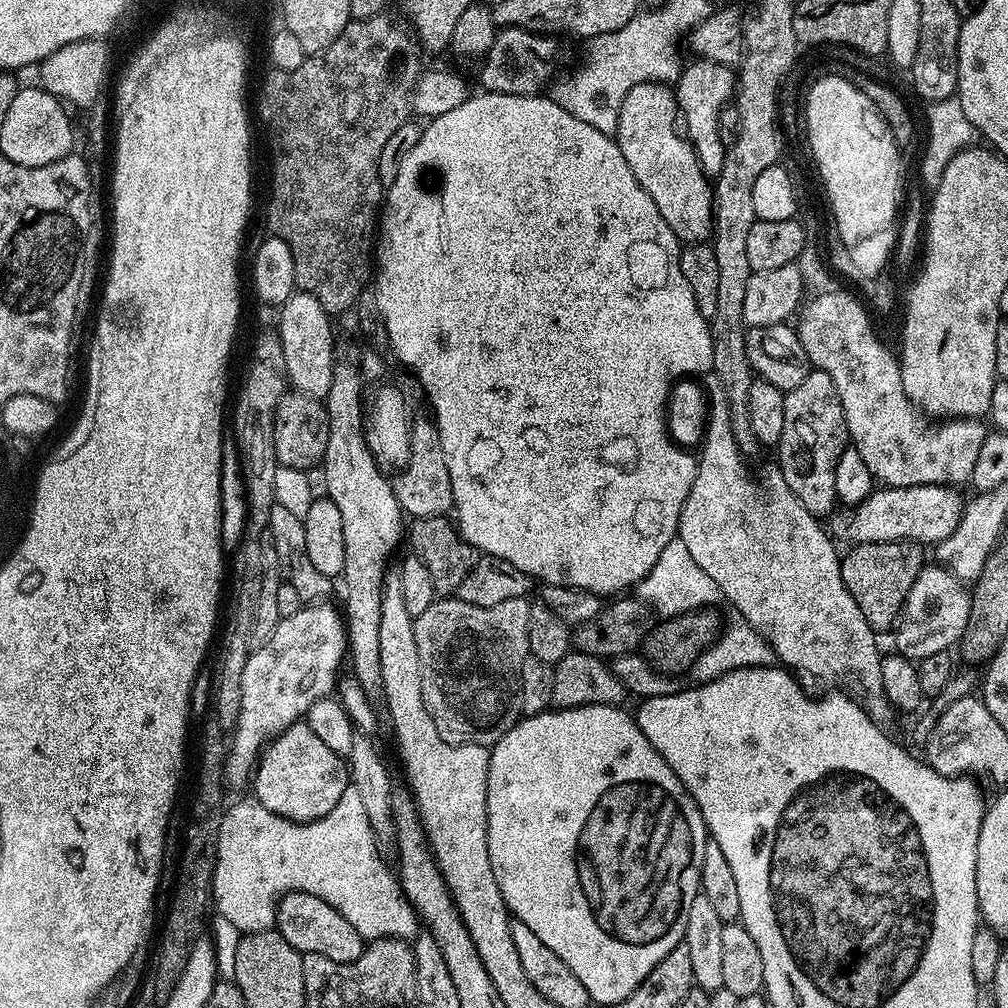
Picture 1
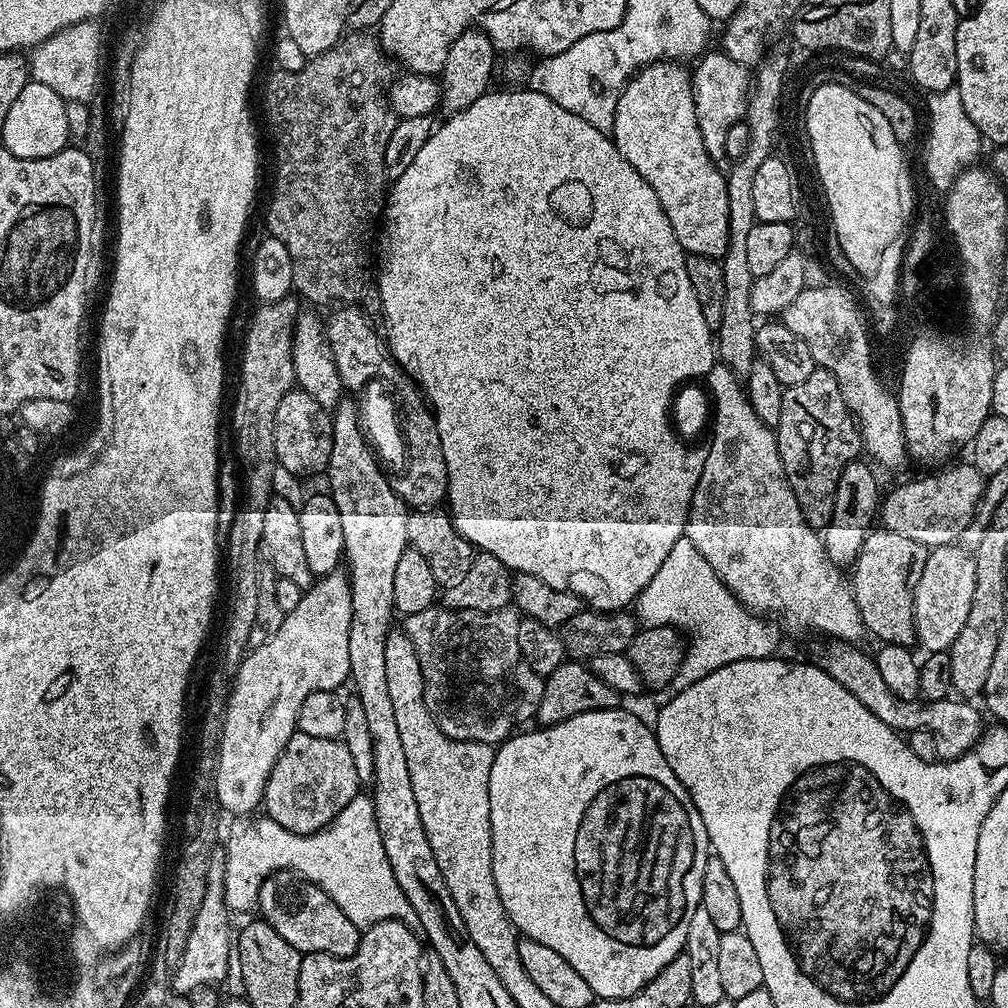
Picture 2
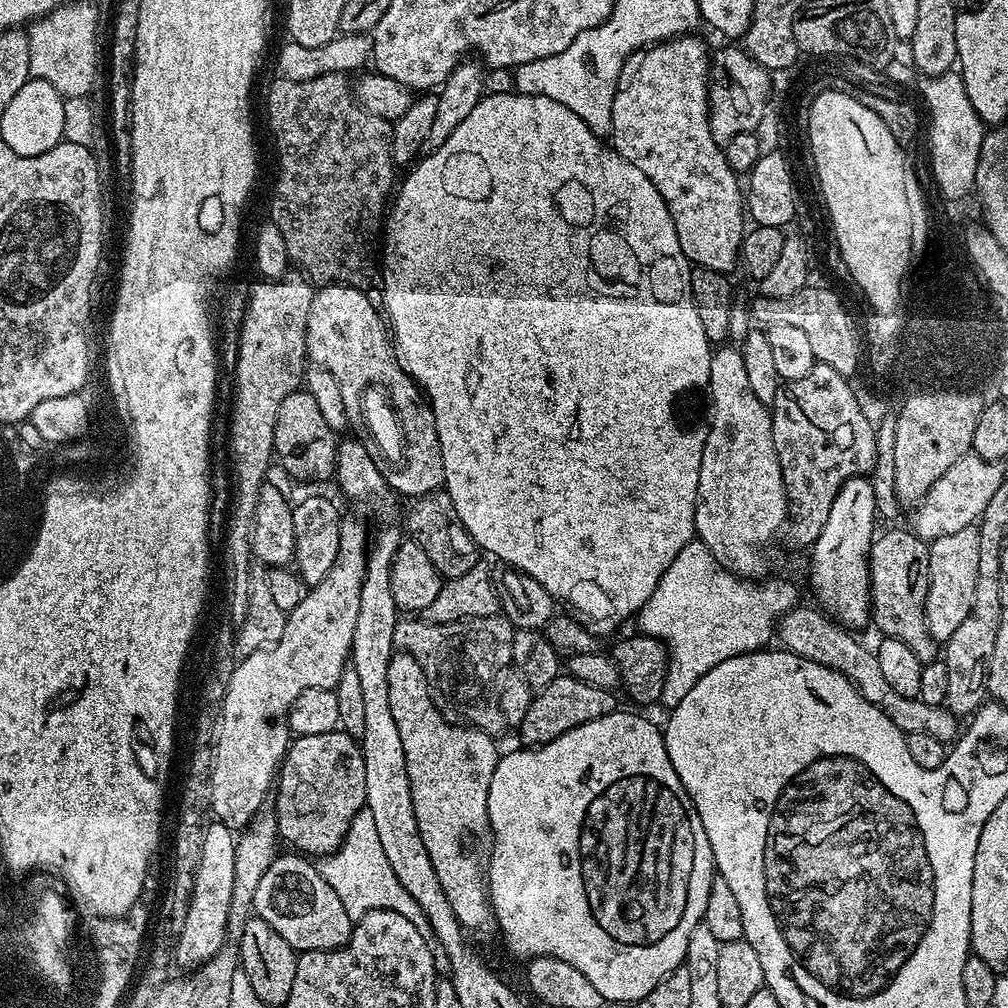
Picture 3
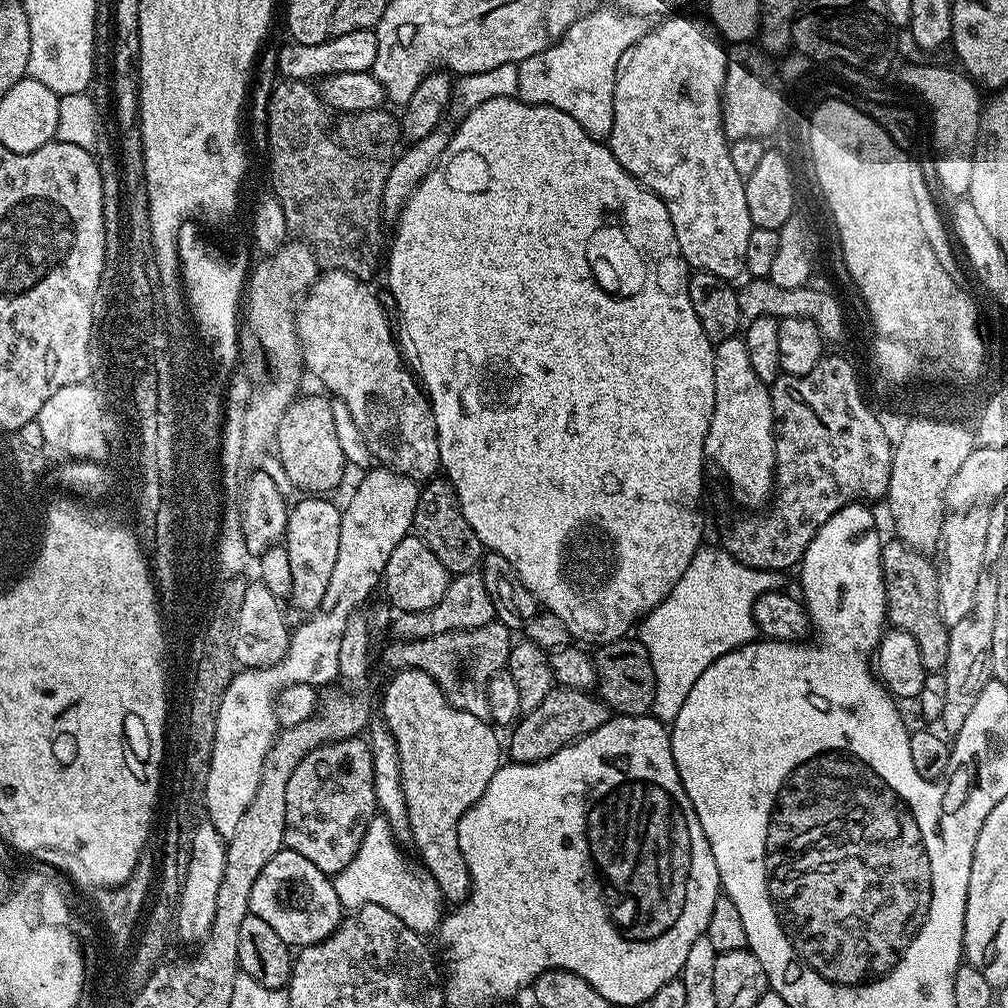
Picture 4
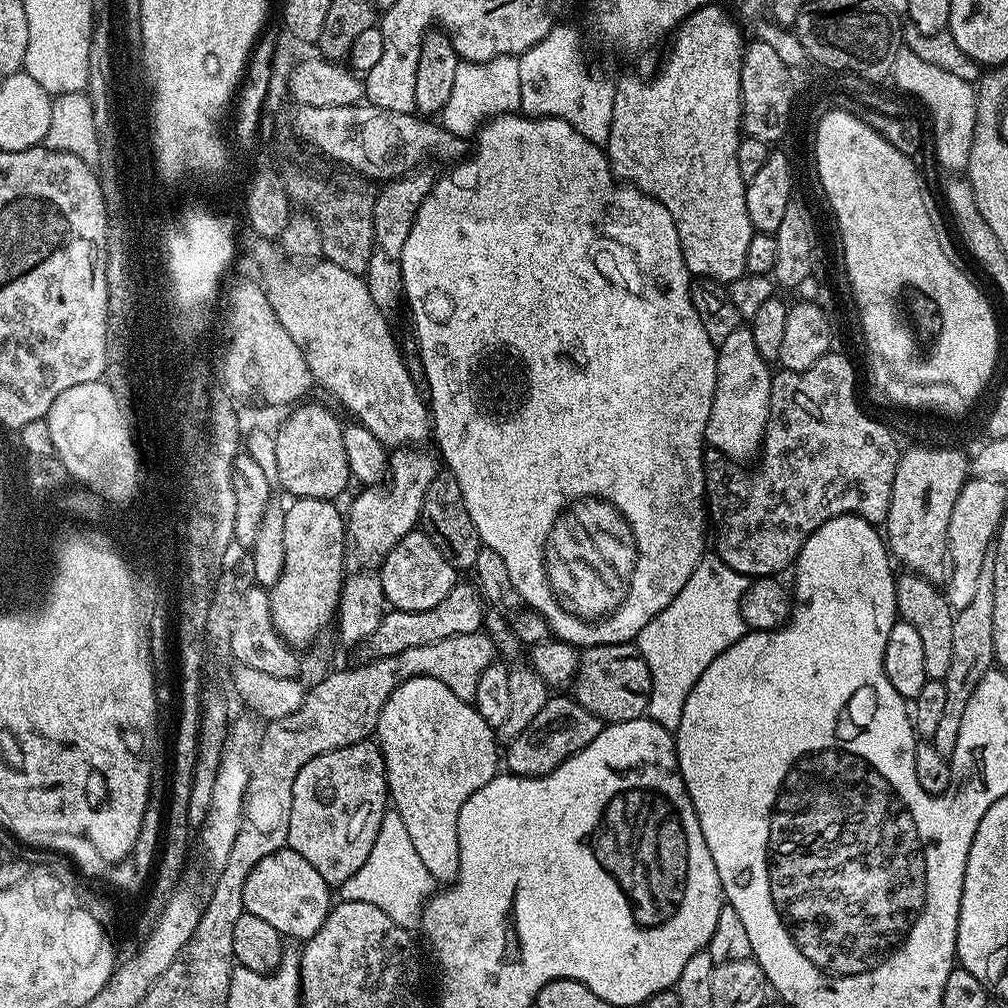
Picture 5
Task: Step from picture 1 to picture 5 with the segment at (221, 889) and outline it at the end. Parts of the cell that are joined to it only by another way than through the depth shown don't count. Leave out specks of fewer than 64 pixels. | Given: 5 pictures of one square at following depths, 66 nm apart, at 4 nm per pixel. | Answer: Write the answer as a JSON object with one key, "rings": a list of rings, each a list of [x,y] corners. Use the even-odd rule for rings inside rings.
{"rings":[[[389,810],[384,813],[378,838],[366,862],[362,862],[360,869],[348,881],[339,885],[338,892],[343,899],[370,902],[370,906],[378,906],[378,910],[394,918],[398,926],[412,930],[419,925],[424,904],[428,897],[433,895],[434,881],[430,870],[426,870],[422,858],[418,858],[418,853],[414,851],[414,842],[410,842],[410,833],[396,811]]]}

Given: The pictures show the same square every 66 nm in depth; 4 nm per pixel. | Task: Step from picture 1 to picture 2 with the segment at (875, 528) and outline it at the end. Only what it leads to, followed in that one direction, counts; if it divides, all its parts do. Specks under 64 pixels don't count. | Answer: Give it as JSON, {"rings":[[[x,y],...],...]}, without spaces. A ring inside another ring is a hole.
{"rings":[[[964,462],[957,468],[900,484],[892,493],[883,497],[878,508],[878,520],[883,528],[894,534],[903,534],[922,542],[928,549],[957,543],[972,519],[977,519],[980,501],[984,499],[985,477],[971,463]]]}

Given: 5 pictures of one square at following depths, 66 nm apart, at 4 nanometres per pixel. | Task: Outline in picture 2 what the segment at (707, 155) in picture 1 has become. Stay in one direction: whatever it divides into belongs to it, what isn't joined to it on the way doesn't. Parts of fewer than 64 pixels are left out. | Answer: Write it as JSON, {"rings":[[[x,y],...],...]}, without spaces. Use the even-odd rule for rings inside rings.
{"rings":[[[708,50],[695,61],[696,69],[691,69],[692,101],[696,111],[696,125],[702,134],[708,156],[717,162],[725,159],[726,130],[741,123],[748,111],[750,95],[750,72],[745,65],[734,62],[723,50]]]}

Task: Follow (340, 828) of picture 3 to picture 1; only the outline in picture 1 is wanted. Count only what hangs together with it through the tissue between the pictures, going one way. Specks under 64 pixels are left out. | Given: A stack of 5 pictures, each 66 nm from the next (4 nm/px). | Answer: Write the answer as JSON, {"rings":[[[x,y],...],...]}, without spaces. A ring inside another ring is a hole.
{"rings":[[[297,722],[268,741],[254,773],[255,799],[266,810],[298,824],[322,818],[338,806],[338,798],[350,786],[345,757],[339,756],[318,738],[308,723]]]}

